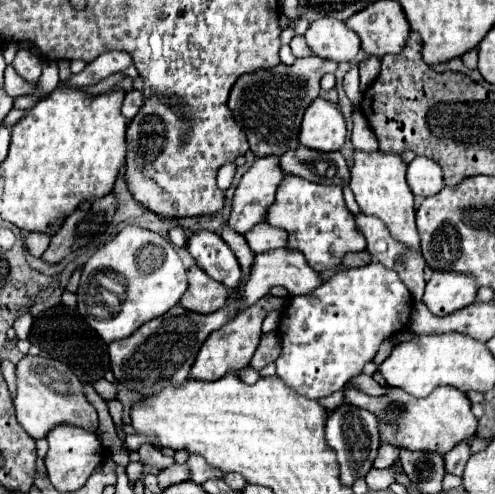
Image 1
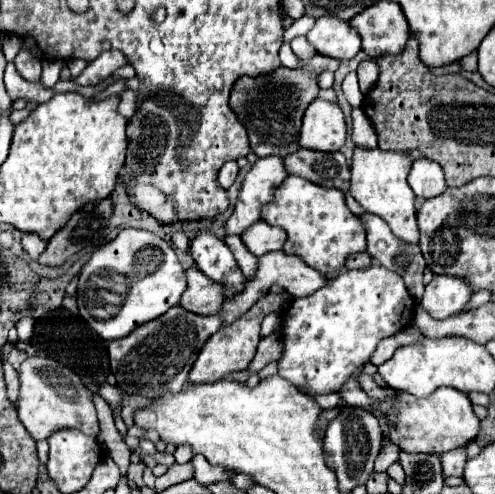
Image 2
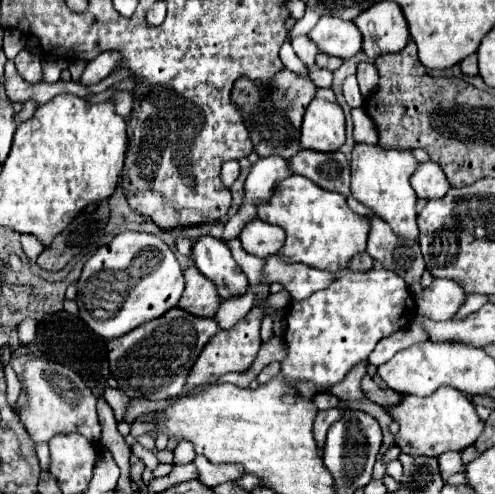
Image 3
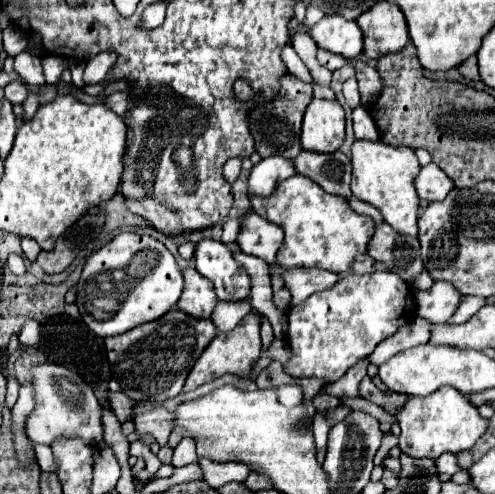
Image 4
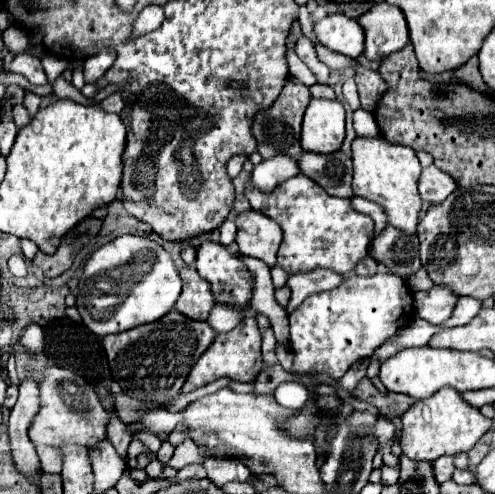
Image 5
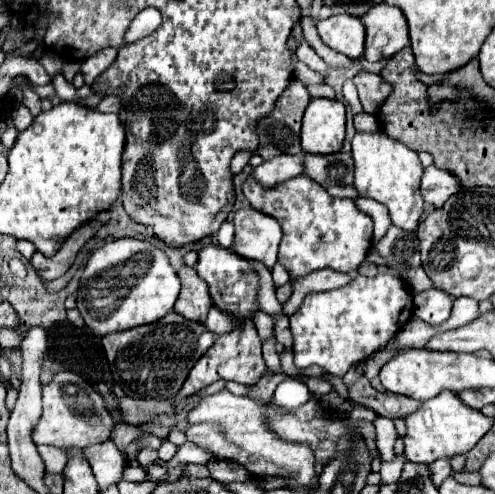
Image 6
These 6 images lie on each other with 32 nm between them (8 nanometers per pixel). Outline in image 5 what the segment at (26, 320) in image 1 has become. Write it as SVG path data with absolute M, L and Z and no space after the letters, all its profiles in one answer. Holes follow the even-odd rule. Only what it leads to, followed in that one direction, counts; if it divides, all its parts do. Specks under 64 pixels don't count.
M30 322L22 336L20 336L20 344L30 352L30 354L36 354L36 352L42 352L44 348L44 332L42 328L36 324L36 322Z

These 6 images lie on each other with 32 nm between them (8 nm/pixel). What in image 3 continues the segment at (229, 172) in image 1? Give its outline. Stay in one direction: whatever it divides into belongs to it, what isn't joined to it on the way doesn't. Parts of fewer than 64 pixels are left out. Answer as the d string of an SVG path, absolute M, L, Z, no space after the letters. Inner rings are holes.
M230 160L230 162L226 162L224 166L222 166L222 172L220 172L220 180L222 180L222 184L224 186L232 186L234 184L234 180L238 178L238 174L240 174L240 166L238 166L238 160Z

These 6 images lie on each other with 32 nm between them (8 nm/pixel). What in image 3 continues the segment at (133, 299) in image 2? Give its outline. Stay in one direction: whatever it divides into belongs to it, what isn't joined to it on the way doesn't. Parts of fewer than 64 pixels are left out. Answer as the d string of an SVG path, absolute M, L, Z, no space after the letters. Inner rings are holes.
M124 230L120 232L110 244L100 246L92 258L84 264L82 276L78 280L78 308L80 308L80 318L102 338L118 338L120 334L128 334L136 326L150 322L170 308L174 308L184 292L184 272L170 250L170 246L160 240L156 234L146 234L146 232L136 232L136 230Z

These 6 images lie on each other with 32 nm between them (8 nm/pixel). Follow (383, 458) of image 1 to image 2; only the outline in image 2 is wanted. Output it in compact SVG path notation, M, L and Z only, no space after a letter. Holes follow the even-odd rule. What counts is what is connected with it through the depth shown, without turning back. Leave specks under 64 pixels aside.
M384 442L378 458L376 458L376 464L374 464L374 470L376 472L384 472L388 470L388 466L392 466L394 462L398 462L398 454L400 454L400 448L392 442Z

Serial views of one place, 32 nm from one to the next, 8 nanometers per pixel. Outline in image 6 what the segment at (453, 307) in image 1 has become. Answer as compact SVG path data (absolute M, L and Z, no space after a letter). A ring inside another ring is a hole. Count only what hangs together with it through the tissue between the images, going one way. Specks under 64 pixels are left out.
M440 288L418 292L414 294L414 314L432 326L442 324L448 320L454 300L454 296L448 296L448 292Z

